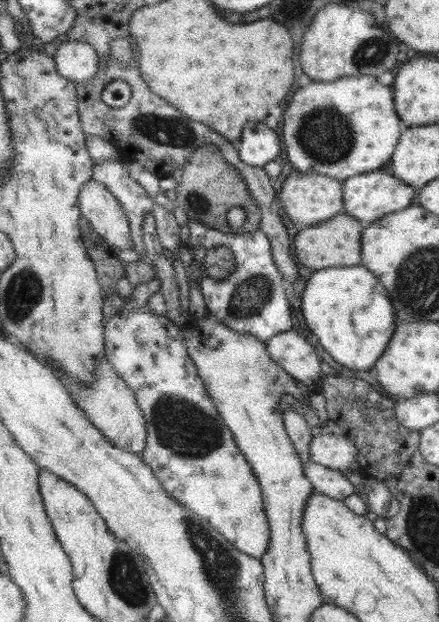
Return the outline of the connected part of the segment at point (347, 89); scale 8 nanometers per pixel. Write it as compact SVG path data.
M348 77L334 83L310 83L294 93L282 119L282 139L293 169L306 174L327 175L343 181L378 170L389 164L402 133L402 121L394 107L392 87L380 85L372 77Z

